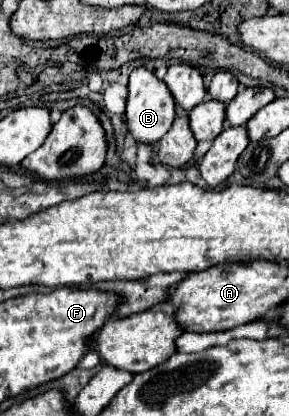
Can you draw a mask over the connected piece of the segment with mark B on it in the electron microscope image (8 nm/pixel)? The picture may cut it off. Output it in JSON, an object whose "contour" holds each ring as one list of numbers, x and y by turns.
{"contour":[[139,67,129,75,129,97,127,97,127,109,125,109,125,123,129,129,129,135,137,143,157,143,173,125,175,121,175,101,165,87,163,81,155,77,153,71]]}

